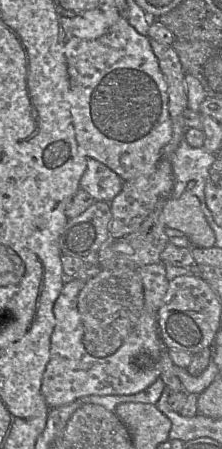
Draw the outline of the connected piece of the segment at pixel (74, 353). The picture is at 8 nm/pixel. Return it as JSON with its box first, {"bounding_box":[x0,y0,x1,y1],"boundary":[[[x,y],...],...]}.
{"bounding_box":[41,261,169,408],"boundary":[[[160,261],[146,265],[140,269],[140,276],[144,288],[144,307],[139,321],[133,331],[125,339],[120,348],[111,356],[98,358],[88,353],[83,344],[84,327],[78,311],[78,296],[86,280],[97,274],[99,267],[96,263],[89,263],[77,277],[67,279],[54,307],[55,326],[50,339],[50,359],[43,373],[41,392],[49,407],[57,408],[75,402],[85,396],[91,395],[133,395],[147,389],[161,374],[160,360],[166,348],[159,333],[158,311],[163,304],[164,296],[169,287],[166,276],[165,263]]]}

